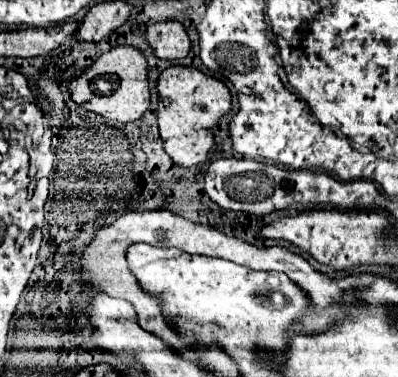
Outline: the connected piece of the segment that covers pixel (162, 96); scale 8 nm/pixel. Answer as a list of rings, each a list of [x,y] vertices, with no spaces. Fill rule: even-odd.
[[[171,66],[163,70],[157,78],[157,124],[161,140],[171,138],[173,132],[183,134],[189,130],[199,128],[211,128],[219,122],[221,116],[225,116],[231,110],[231,92],[229,88],[213,78],[203,74],[197,68],[185,68],[185,66]]]

